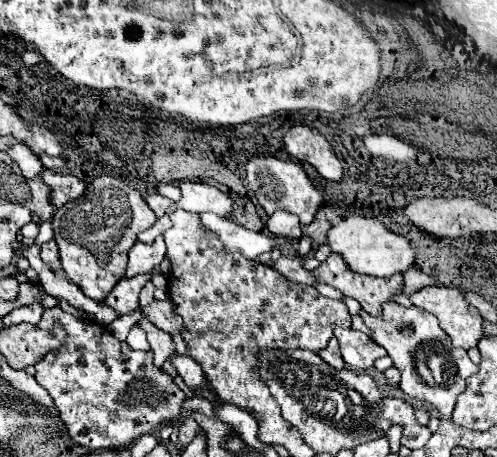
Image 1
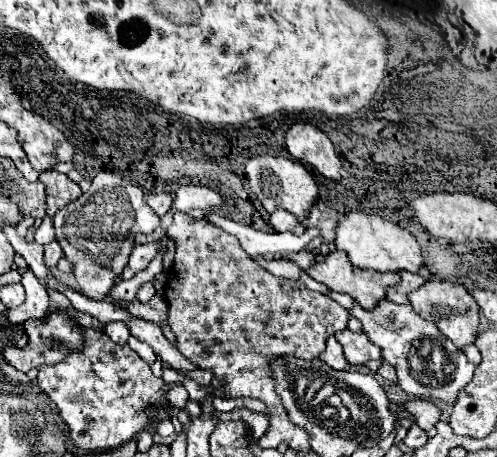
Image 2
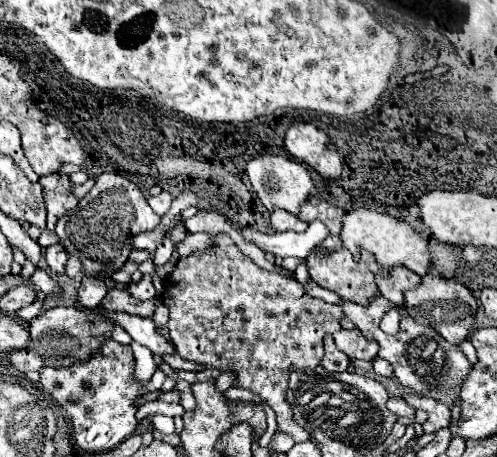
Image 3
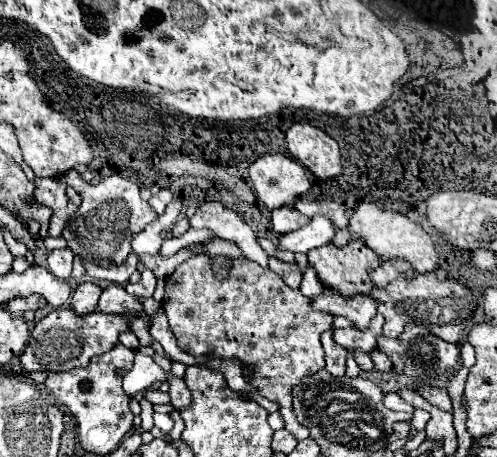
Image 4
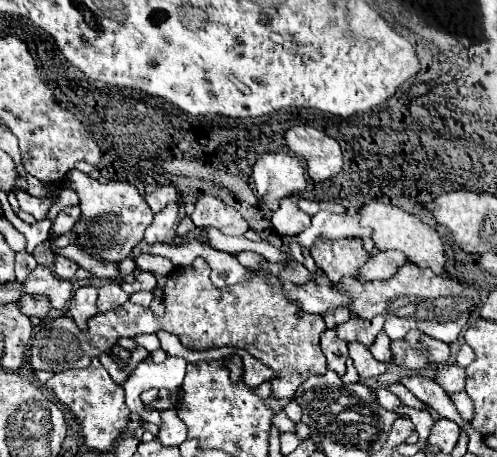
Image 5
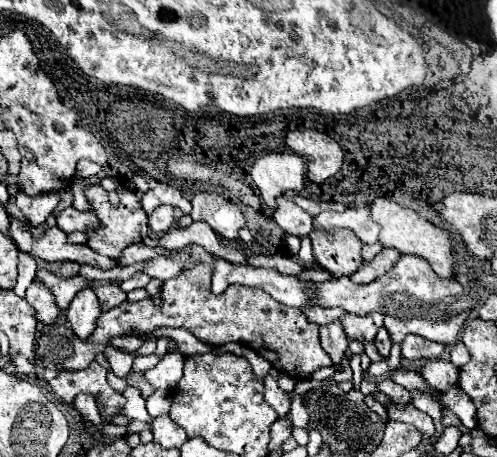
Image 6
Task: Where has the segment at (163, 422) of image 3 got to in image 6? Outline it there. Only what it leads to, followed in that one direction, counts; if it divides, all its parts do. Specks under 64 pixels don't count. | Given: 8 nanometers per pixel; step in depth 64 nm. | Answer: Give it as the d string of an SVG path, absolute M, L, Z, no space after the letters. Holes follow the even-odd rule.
M166 354L158 366L144 370L142 376L150 386L170 390L180 382L182 370L184 370L184 356L182 354ZM128 386L124 390L124 416L132 418L132 420L142 420L142 422L152 422L154 418L148 414L148 410L144 408L144 398L140 396L140 390L134 386Z

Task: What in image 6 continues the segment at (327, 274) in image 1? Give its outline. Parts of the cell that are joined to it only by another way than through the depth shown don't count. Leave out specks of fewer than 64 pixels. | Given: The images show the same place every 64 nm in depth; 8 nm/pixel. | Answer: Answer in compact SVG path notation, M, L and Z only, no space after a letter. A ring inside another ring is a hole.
M312 230L310 240L312 240L316 264L328 270L332 278L352 276L352 272L356 272L364 262L360 254L362 244L348 230L346 232L344 230L334 230L334 232Z

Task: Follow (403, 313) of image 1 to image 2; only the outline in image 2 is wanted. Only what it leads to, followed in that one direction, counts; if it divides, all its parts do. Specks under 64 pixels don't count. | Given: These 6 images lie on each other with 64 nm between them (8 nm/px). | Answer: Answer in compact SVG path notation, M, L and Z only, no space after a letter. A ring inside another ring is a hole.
M382 300L370 312L356 304L352 308L352 316L362 320L366 336L382 348L384 360L396 368L398 386L406 394L424 400L442 400L444 404L454 404L458 390L462 390L472 380L476 364L472 364L466 354L436 328L436 322L424 320L416 312L412 312L410 304L398 306L390 300Z

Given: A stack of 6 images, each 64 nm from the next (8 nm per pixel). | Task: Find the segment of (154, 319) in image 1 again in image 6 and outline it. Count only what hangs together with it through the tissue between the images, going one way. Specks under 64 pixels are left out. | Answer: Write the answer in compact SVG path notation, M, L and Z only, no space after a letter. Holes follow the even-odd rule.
M104 284L104 286L94 288L94 292L98 296L98 302L102 306L102 312L120 306L126 300L126 294L120 290L118 284Z

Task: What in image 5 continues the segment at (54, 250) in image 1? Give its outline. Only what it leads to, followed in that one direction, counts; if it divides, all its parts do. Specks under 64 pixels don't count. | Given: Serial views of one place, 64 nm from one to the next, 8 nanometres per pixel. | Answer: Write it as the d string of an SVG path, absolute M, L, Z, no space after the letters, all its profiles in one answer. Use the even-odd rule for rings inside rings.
M54 256L54 266L56 266L56 276L60 276L64 280L72 280L78 270L78 264L64 256Z

